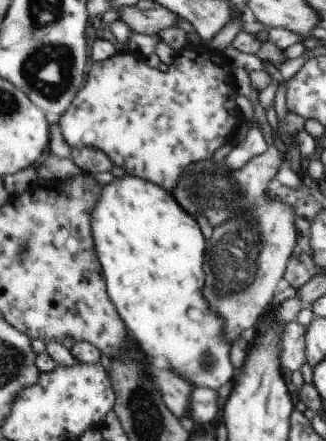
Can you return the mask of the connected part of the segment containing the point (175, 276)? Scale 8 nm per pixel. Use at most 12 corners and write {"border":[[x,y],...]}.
{"border":[[103,185],[108,295],[192,387],[236,374],[203,296],[206,240],[164,188]]}

